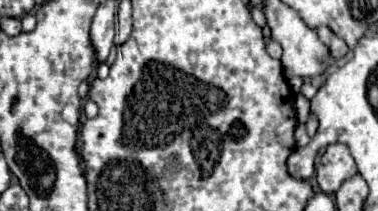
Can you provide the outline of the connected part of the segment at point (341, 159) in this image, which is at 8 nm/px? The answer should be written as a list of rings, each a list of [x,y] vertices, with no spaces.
[[[331,144],[317,166],[317,182],[323,192],[333,194],[339,190],[341,182],[357,172],[355,160],[345,144]]]

